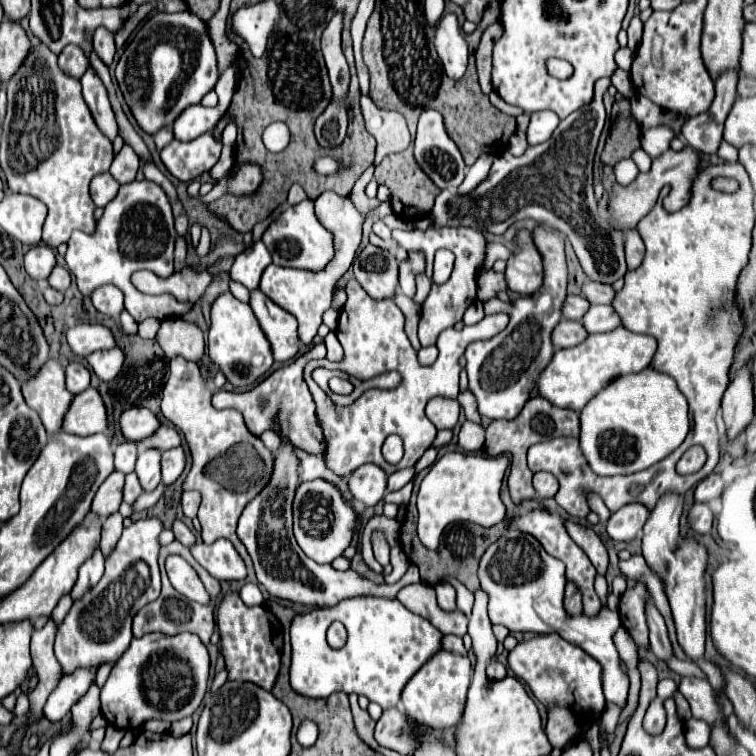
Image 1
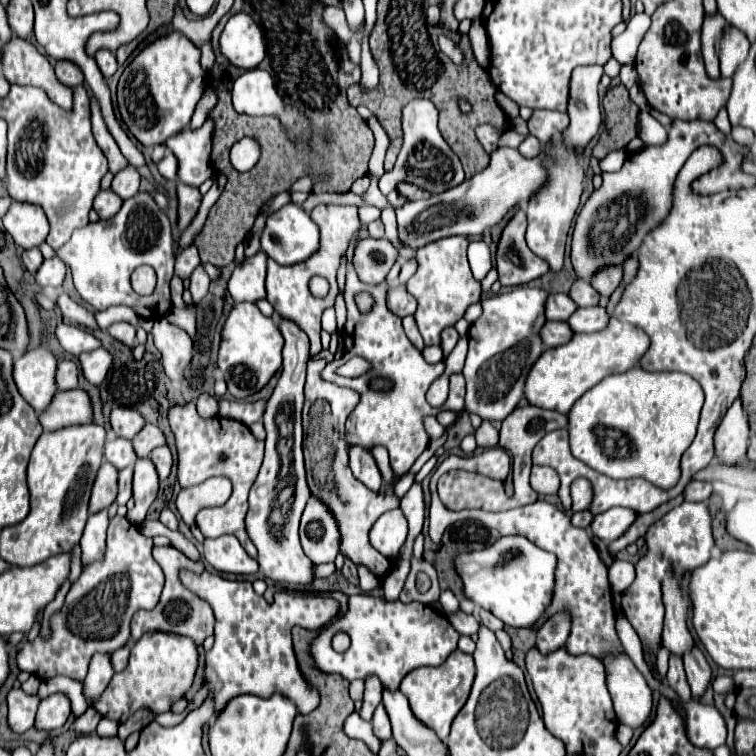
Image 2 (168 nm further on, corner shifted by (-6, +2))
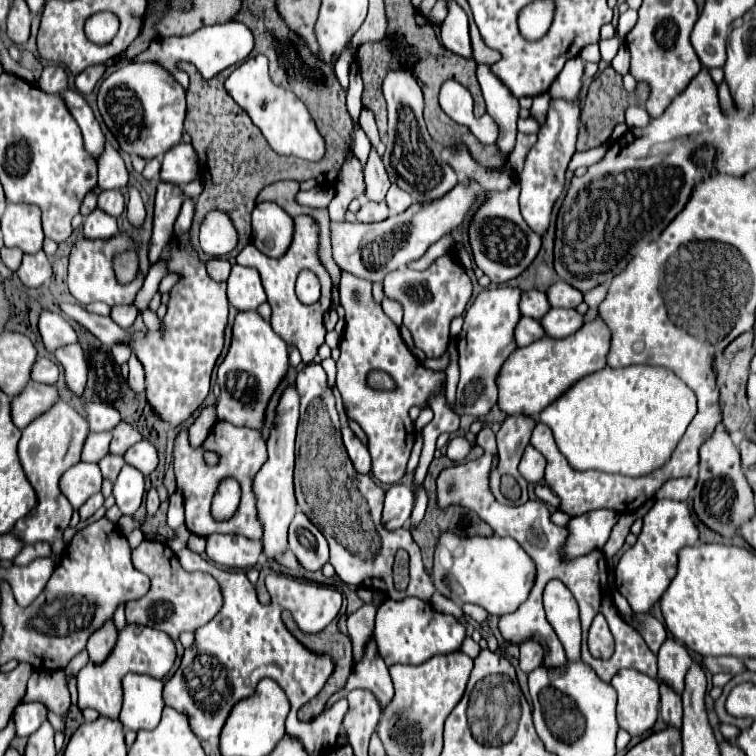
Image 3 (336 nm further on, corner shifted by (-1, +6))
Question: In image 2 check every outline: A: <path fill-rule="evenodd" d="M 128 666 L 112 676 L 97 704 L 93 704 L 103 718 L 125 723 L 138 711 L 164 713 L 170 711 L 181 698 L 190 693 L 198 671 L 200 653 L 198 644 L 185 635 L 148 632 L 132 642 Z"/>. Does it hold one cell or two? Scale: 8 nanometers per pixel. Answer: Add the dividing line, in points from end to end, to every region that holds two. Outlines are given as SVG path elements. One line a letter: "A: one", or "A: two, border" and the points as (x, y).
A: one

